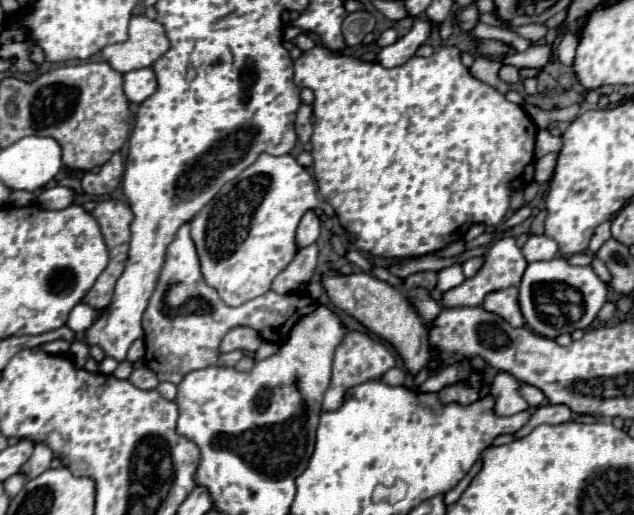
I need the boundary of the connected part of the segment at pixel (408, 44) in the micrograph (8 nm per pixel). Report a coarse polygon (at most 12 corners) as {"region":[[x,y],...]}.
{"region":[[416,18],[412,30],[382,48],[384,68],[406,64],[430,34],[430,22]]}

